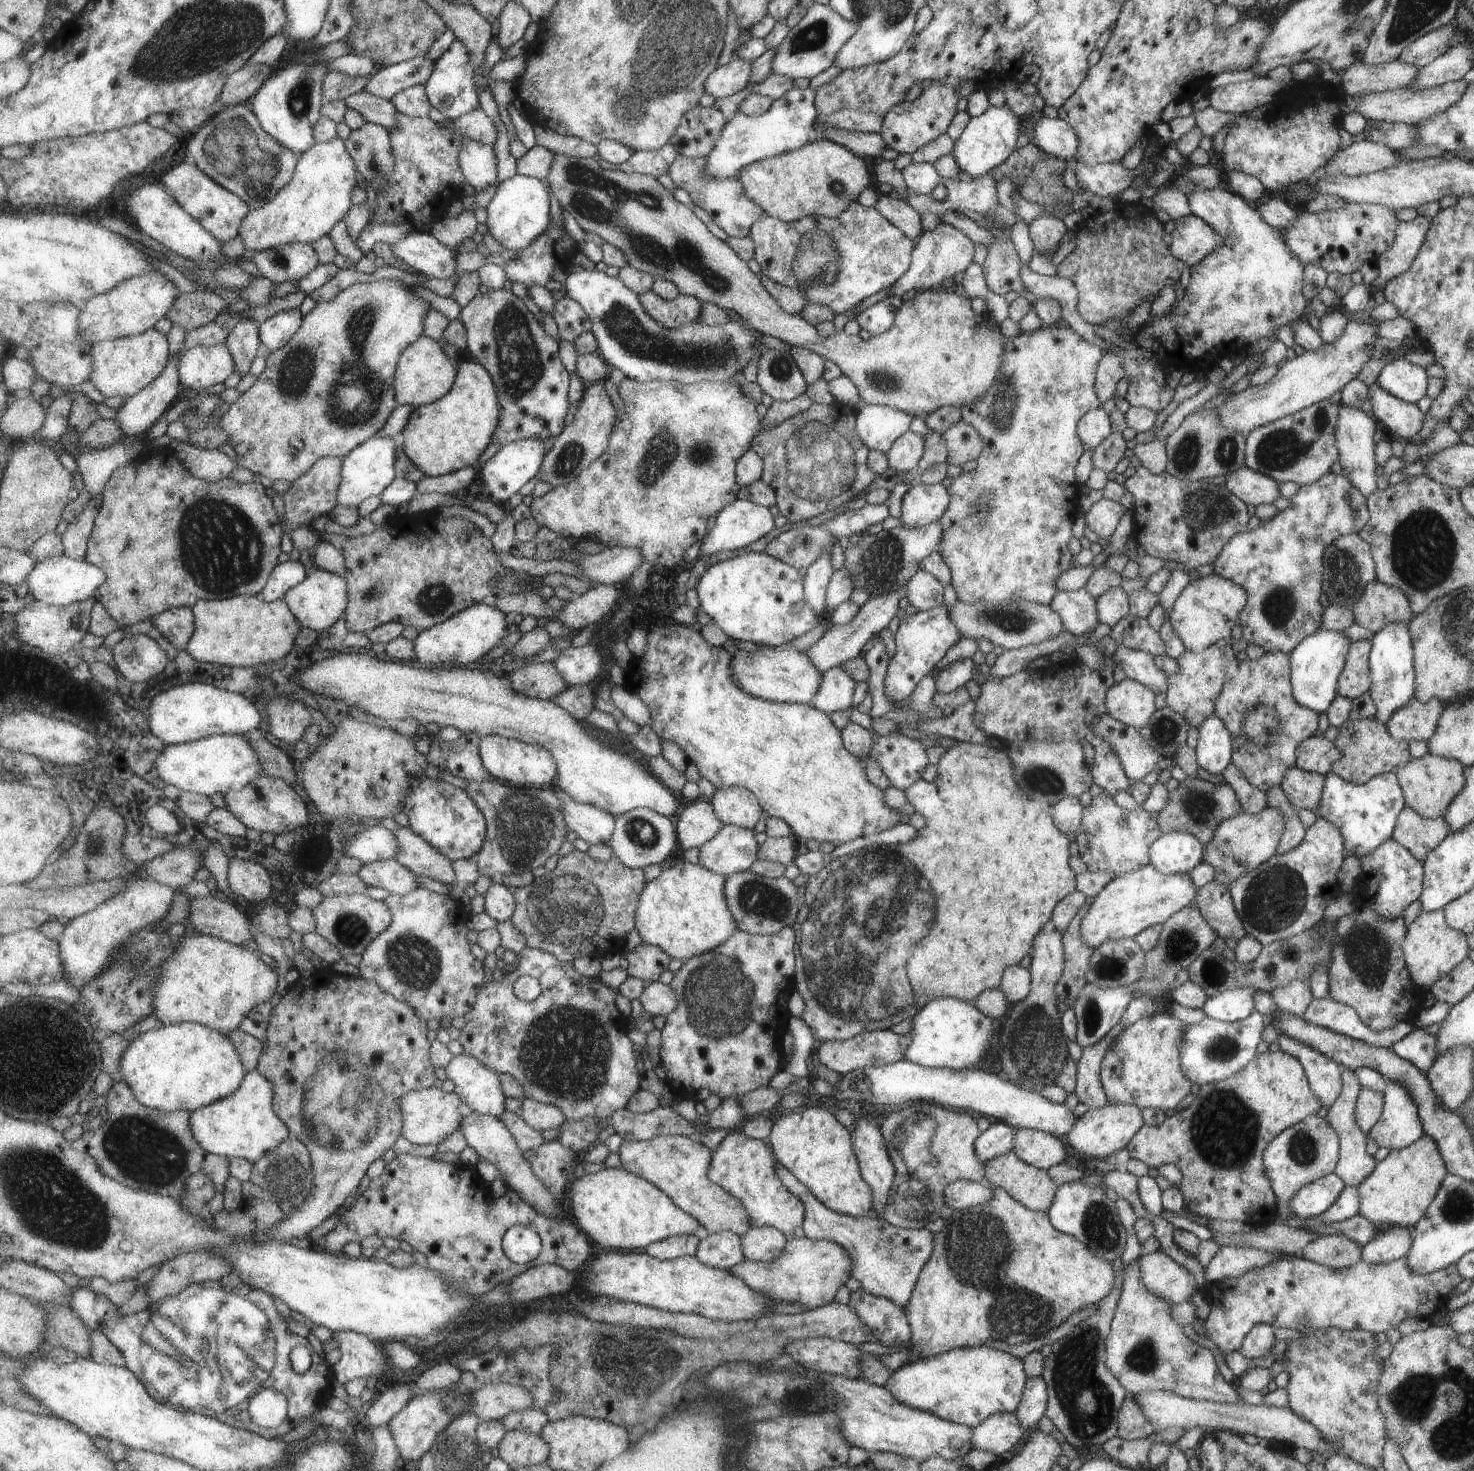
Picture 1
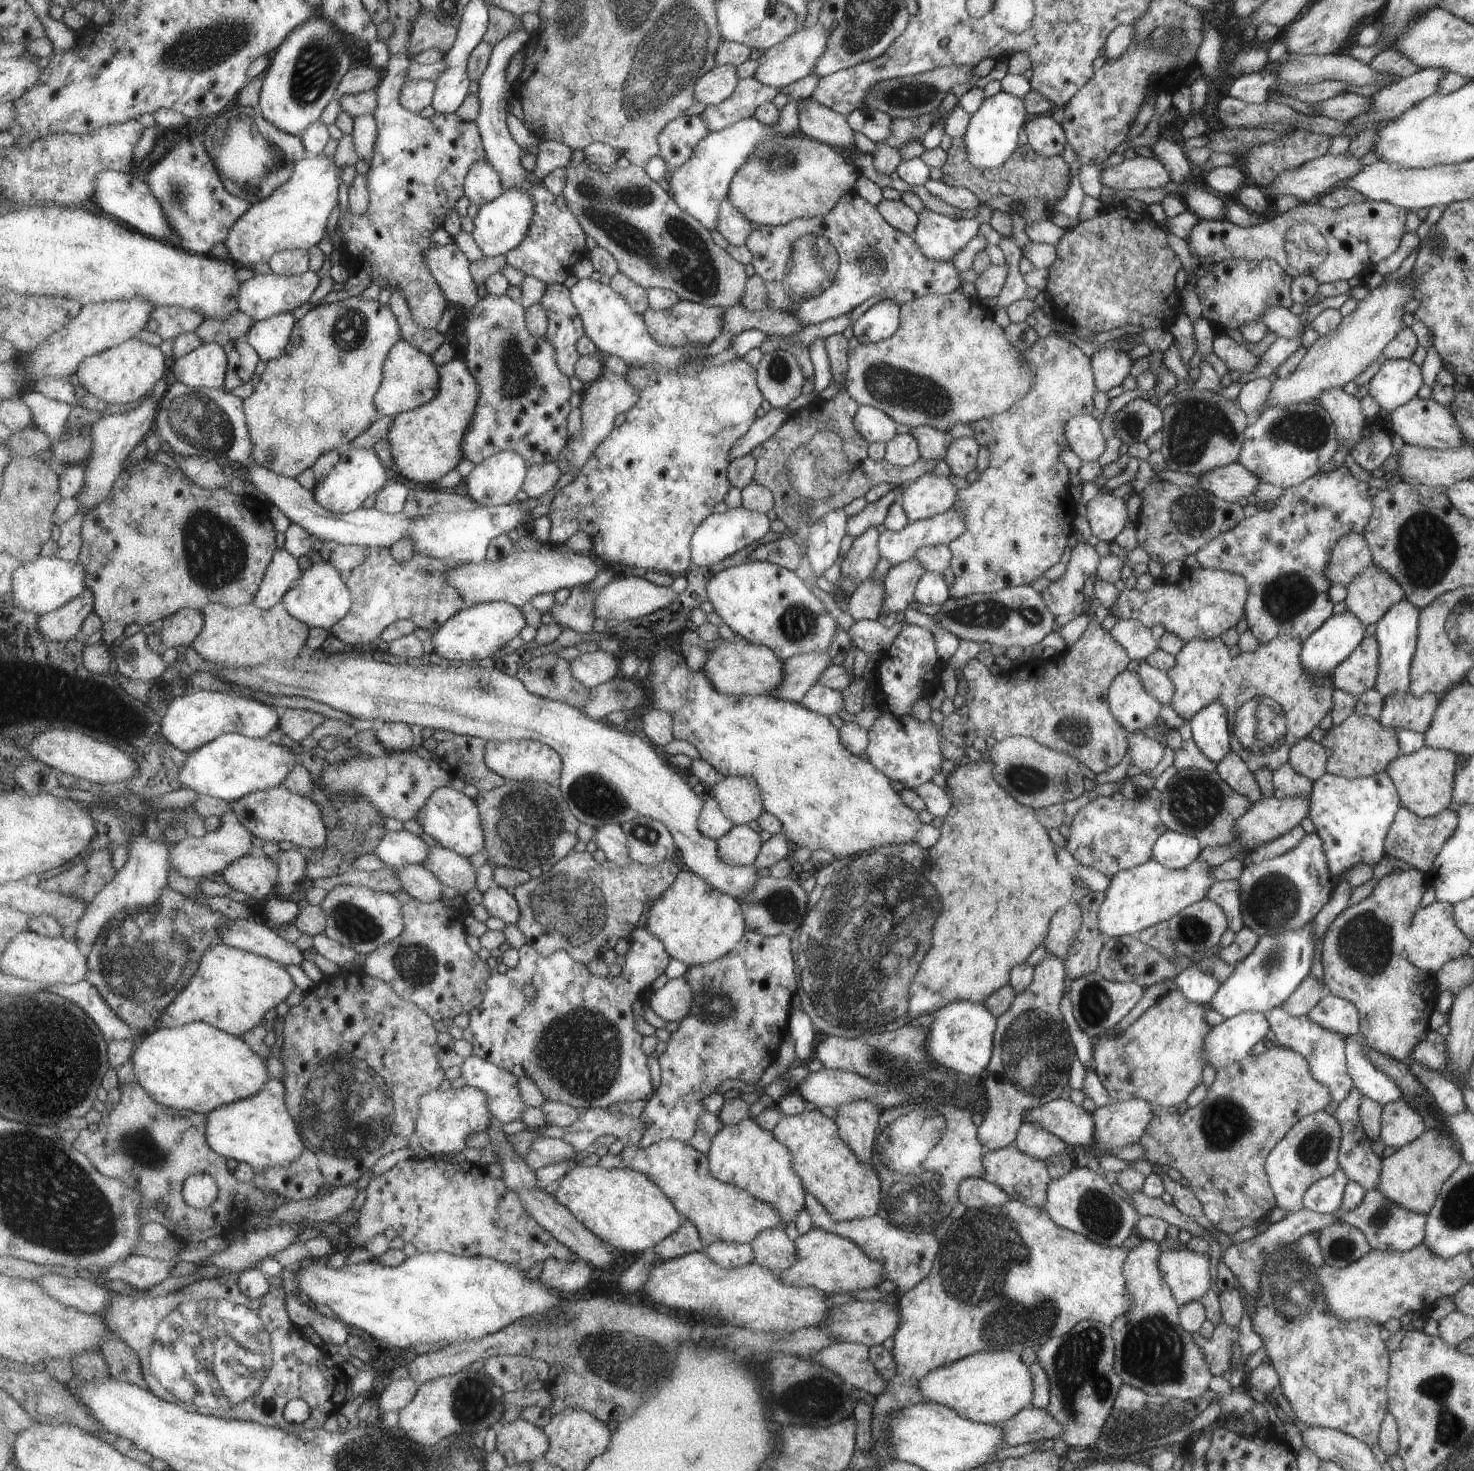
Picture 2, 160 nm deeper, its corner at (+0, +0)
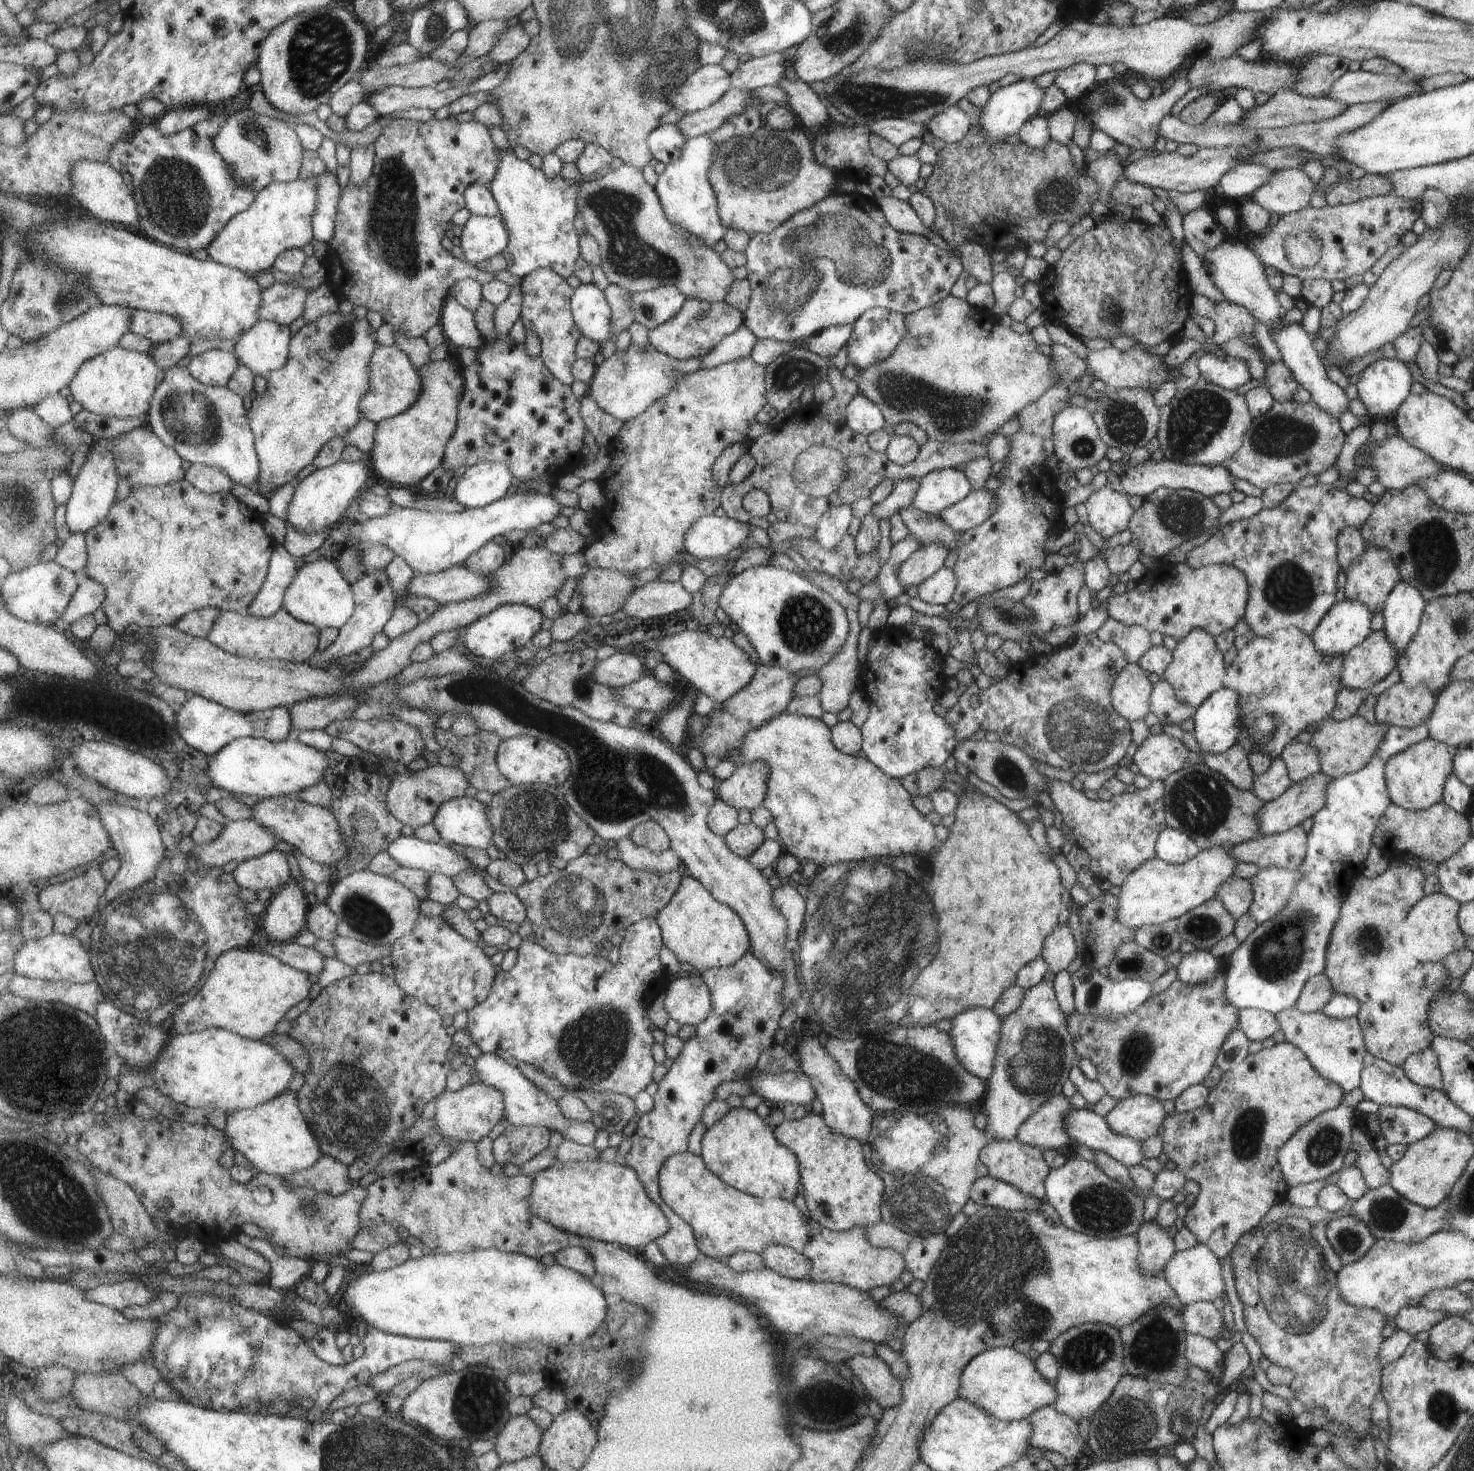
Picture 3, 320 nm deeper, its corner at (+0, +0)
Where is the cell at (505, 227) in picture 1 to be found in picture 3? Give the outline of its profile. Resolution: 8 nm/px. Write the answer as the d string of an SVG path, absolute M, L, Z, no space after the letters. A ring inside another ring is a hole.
M501 212L497 216L472 215L464 224L460 246L465 259L477 266L493 256L503 254L510 238L511 232Z

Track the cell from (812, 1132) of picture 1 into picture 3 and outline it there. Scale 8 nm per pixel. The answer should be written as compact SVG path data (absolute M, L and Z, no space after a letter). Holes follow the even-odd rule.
M811 1112L798 1120L783 1120L779 1125L775 1125L773 1130L778 1142L793 1152L795 1158L798 1158L803 1196L811 1220L829 1231L874 1226L880 1222L879 1204L881 1204L884 1184L881 1178L873 1173L873 1170L867 1168L865 1158L863 1158L862 1143L853 1138L843 1138L841 1134L835 1134L826 1126L821 1115Z

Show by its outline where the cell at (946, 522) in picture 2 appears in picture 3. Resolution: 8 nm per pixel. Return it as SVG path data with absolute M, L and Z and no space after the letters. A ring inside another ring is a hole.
M980 489L971 491L966 498L941 510L938 515L951 531L961 534L986 521L995 512L995 508L997 502L991 491Z

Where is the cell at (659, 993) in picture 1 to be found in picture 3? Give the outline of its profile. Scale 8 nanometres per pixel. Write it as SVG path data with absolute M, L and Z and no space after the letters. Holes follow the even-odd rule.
M703 976L671 979L664 985L663 1008L680 1025L697 1027L709 1018L712 996Z

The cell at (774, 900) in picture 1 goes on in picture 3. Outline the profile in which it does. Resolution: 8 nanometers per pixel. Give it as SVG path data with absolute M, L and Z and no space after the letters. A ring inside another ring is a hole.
M782 884L771 890L771 902L786 918L786 938L790 944L794 944L799 936L801 922L803 922L803 898L795 892L793 886Z

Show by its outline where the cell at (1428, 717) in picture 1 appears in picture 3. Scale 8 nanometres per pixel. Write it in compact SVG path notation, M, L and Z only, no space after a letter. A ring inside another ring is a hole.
M1400 681L1377 694L1374 718L1379 724L1415 728L1428 721L1434 705L1433 694L1425 684L1411 688Z

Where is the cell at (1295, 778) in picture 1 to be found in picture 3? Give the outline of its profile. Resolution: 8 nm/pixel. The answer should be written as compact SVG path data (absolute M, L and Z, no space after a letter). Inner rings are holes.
M1279 757L1272 760L1265 774L1253 777L1251 791L1262 801L1270 802L1283 794L1291 784L1293 780L1287 774L1286 764Z

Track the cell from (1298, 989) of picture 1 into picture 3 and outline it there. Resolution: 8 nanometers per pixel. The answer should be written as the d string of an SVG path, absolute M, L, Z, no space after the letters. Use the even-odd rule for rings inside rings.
M1323 973L1315 974L1315 977L1311 977L1303 986L1302 993L1299 994L1293 1008L1305 1013L1321 1011L1333 996L1329 980Z

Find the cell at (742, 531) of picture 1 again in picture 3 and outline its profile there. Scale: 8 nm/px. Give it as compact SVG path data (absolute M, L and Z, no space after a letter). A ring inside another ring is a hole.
M708 515L695 522L685 538L687 551L698 559L713 559L741 550L751 536L750 525L727 516Z

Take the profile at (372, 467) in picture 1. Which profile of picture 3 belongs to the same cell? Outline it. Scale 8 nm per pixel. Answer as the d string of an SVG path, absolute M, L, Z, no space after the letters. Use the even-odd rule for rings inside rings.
M361 460L340 461L334 466L317 469L296 486L294 497L286 511L286 521L305 534L325 532L326 528L339 524L347 508L357 497L364 495L364 489L370 486L373 480L375 480L373 468L365 465Z

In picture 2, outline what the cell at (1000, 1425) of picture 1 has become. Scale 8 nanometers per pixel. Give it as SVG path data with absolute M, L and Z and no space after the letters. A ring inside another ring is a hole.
M1027 1406L1005 1422L997 1424L1004 1432L1007 1447L1047 1439L1061 1439L1063 1426L1047 1410Z

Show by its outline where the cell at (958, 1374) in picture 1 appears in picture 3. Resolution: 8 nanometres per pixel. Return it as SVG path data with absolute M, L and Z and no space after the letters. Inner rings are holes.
M1005 1346L983 1350L967 1362L962 1374L959 1374L958 1397L981 1408L995 1420L1009 1422L1025 1419L1033 1410L1053 1405L1057 1394L1055 1385L1039 1376L1034 1362L1017 1353L1013 1347Z

